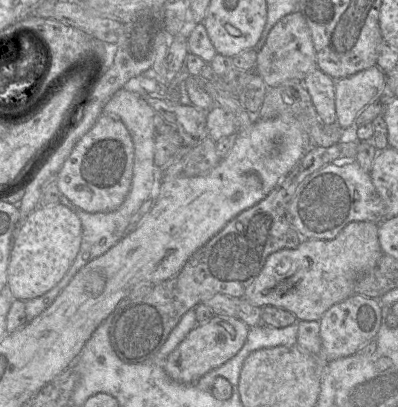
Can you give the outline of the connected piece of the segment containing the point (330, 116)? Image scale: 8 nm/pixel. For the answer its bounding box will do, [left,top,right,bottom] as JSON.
[303,68,336,123]

